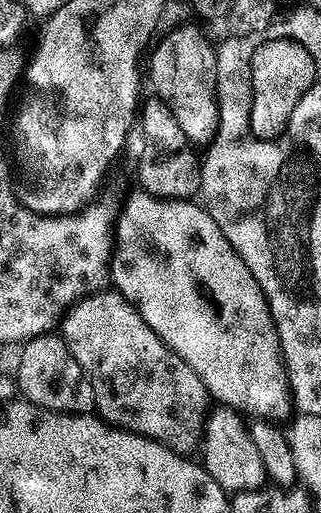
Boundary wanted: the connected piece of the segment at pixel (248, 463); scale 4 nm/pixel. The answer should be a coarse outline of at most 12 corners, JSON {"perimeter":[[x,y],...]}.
{"perimeter":[[215,405],[201,465],[227,492],[267,485],[247,419]]}

